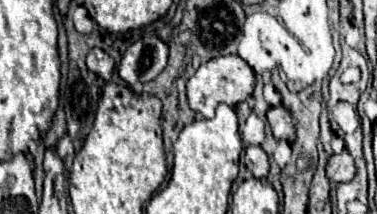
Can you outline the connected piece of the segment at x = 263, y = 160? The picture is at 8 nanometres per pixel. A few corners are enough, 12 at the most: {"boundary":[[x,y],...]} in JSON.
{"boundary":[[246,148],[246,168],[258,180],[268,176],[268,156]]}

